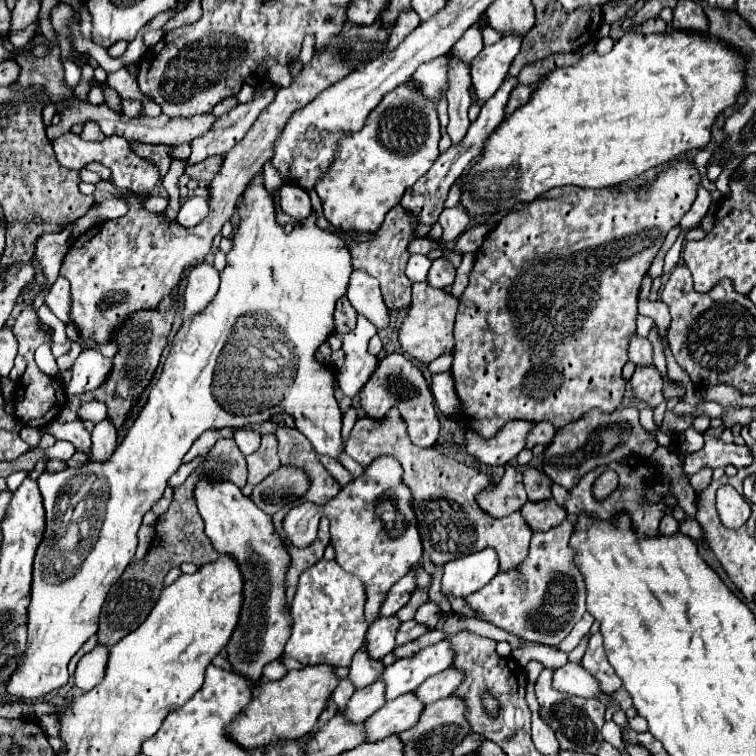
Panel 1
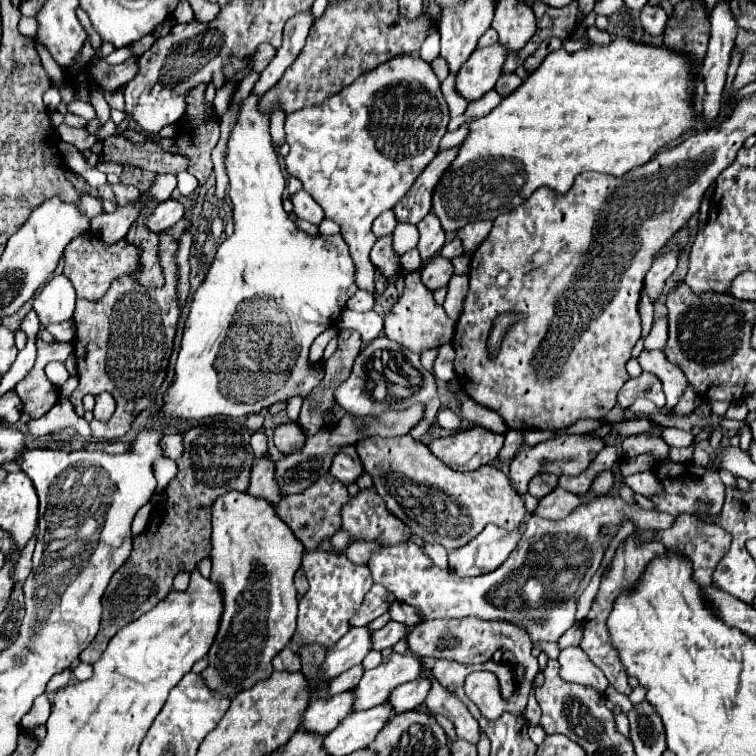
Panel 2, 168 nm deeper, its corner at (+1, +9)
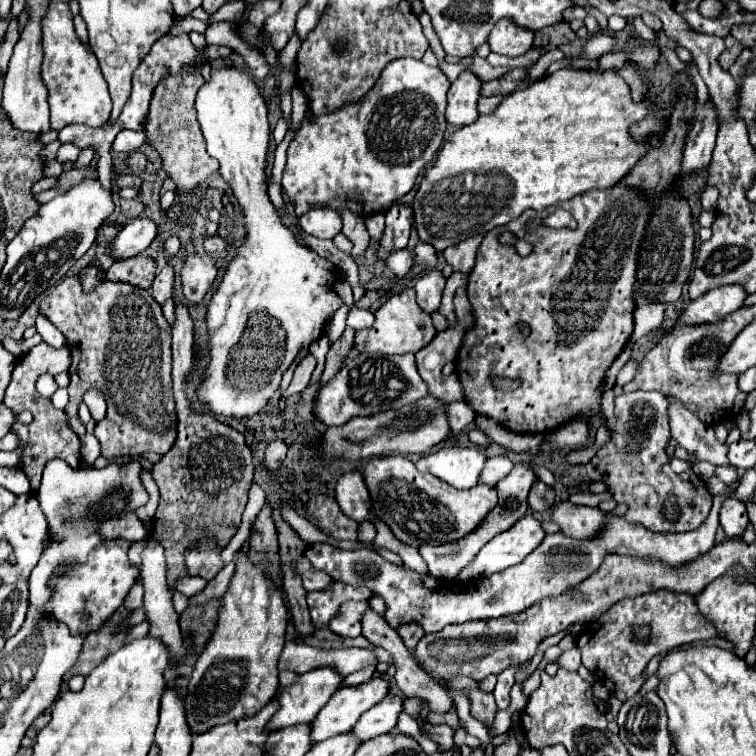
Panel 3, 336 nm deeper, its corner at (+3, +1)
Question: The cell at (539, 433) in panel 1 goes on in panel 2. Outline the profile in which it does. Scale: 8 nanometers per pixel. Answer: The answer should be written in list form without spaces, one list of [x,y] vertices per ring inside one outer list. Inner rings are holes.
[[[511,429],[507,435],[505,435],[505,445],[497,457],[499,463],[507,463],[513,459],[513,455],[517,453],[517,449],[521,447],[523,443],[523,431],[517,431],[517,429]]]

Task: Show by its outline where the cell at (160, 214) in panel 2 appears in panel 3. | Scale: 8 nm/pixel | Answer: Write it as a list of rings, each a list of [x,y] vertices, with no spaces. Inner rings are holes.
[[[137,217],[131,219],[117,235],[115,247],[113,247],[113,257],[115,259],[127,259],[133,255],[143,253],[153,239],[159,235],[159,227],[153,219],[147,217]]]

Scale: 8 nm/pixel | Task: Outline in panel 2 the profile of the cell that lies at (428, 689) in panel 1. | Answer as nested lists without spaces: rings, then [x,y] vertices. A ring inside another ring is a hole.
[[[419,677],[415,681],[409,681],[409,683],[403,683],[403,685],[395,687],[391,691],[391,695],[387,697],[387,703],[393,707],[395,713],[413,711],[425,701],[427,691],[429,691],[429,681]]]

